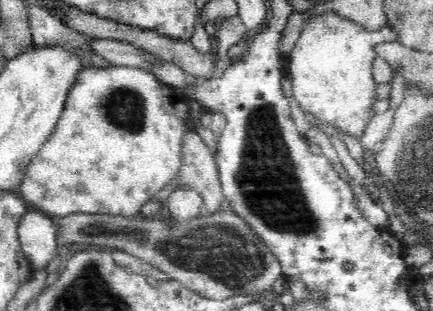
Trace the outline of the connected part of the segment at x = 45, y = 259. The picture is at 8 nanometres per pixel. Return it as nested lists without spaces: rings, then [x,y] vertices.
[[[31,206],[21,216],[17,236],[23,255],[33,269],[42,269],[57,257],[56,230],[50,216]]]

